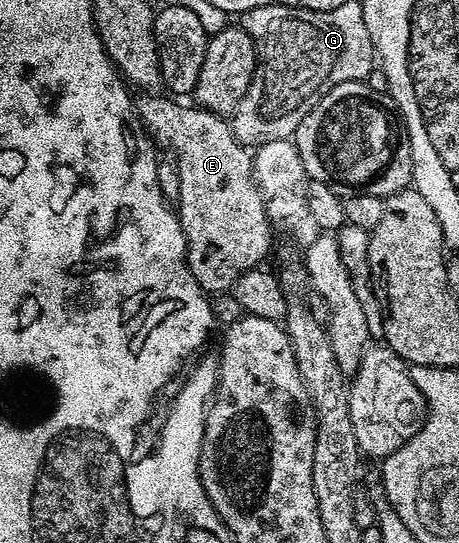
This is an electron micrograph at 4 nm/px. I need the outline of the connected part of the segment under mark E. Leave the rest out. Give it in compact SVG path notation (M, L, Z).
M142 95L142 98L137 98L136 112L139 121L142 123L142 128L146 130L151 141L159 150L171 149L175 153L173 156L176 158L176 164L178 166L178 178L180 179L179 197L176 202L176 212L178 214L178 221L182 224L182 230L186 236L186 266L192 271L192 275L196 279L196 283L201 287L202 292L207 295L213 295L213 293L222 293L233 288L236 279L241 273L246 273L249 269L259 268L263 264L262 261L266 256L268 258L272 253L272 244L270 245L270 233L272 234L272 226L270 220L266 215L266 205L262 201L262 197L258 193L258 186L254 183L254 162L251 154L248 152L247 146L241 145L236 139L231 122L225 117L218 117L214 113L209 113L207 109L200 109L197 107L191 107L189 104L177 105L174 100L169 96L158 97L160 95Z

